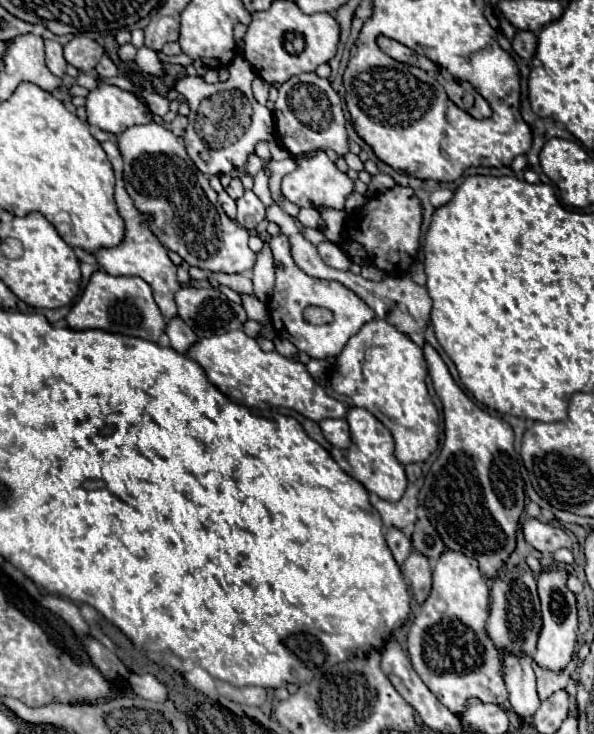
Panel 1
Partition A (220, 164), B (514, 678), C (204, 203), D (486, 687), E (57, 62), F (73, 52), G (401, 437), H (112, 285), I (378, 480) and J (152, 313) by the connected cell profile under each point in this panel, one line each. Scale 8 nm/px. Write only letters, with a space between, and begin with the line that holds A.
A
B
C
D
E
F
G
H J
I

